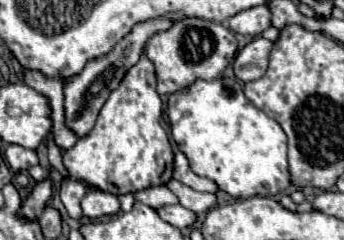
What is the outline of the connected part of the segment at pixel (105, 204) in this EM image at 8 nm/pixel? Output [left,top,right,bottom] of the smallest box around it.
[82,189,120,217]

